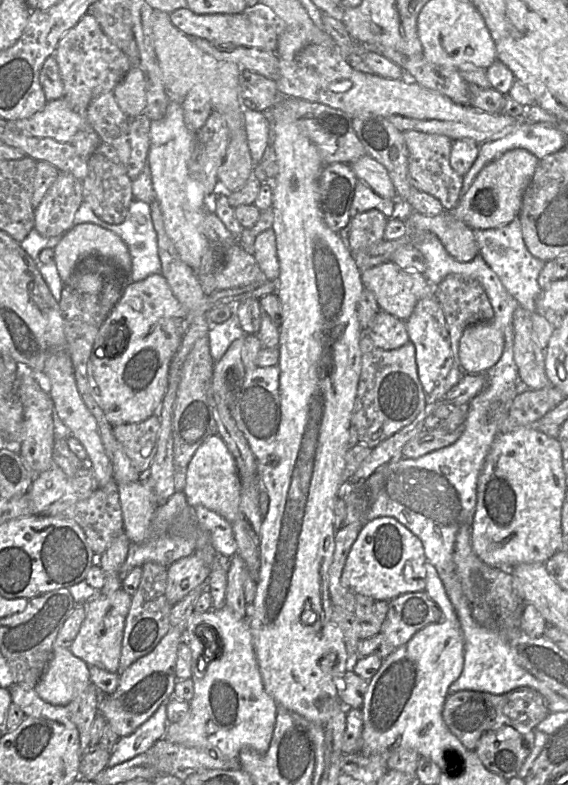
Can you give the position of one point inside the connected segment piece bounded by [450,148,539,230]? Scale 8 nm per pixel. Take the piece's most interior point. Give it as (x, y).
(494, 199)

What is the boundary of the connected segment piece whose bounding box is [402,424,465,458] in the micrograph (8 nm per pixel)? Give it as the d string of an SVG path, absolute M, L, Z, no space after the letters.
M464 424L455 430L424 429L410 439L402 449L402 457L418 458L456 442L464 432Z

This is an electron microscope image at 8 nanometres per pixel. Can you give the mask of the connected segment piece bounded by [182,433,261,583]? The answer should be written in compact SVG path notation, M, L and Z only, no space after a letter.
M217 433L208 437L193 454L187 469L185 488L182 492L191 507L204 506L218 513L230 523L237 545L237 554L244 560L250 575L257 583L261 565L260 553L255 543L256 539L251 538L246 531L246 522L239 509L241 480L237 465Z

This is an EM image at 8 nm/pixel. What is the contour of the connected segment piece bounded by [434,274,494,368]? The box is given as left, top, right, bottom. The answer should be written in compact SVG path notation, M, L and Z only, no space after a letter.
M459 274L448 275L434 286L434 297L441 305L445 317L454 363L460 368L461 362L458 348L462 333L472 324L492 320L494 316L493 308L481 284L475 279Z

